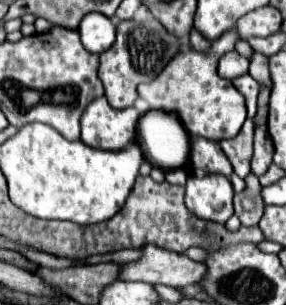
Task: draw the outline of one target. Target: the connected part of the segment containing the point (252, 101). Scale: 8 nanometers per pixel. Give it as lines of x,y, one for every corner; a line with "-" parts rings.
244,74
244,76
234,78
232,84
234,84
234,88
246,98
248,116
254,118
254,116
256,116
256,98
258,98
258,92
260,92
260,84
258,84
250,74

